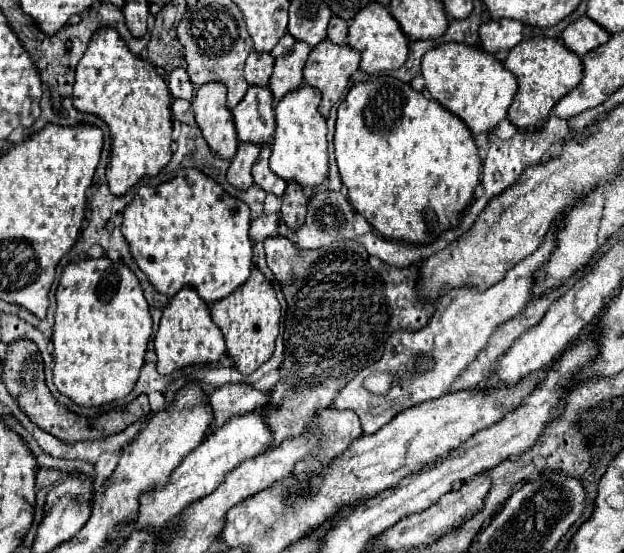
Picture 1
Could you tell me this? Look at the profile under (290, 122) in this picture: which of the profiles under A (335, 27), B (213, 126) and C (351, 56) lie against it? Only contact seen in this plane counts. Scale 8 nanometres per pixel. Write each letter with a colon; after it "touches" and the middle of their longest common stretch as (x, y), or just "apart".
A: apart
B: apart
C: touches (319, 97)

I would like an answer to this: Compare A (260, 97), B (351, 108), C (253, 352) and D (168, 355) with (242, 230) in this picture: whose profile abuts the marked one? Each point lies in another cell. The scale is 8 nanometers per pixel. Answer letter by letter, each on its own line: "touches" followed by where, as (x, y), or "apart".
A: apart
B: apart
C: touches (234, 290)
D: touches (194, 290)

